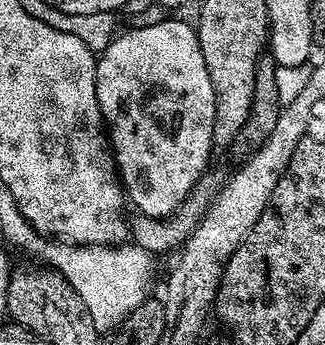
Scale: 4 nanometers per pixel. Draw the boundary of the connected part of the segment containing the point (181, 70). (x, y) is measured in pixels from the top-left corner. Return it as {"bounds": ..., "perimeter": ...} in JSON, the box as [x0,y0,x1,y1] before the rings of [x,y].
{"bounds":[95,18,215,218],"perimeter":[[[164,18],[157,26],[128,27],[126,31],[120,31],[96,59],[95,93],[126,199],[130,203],[132,200],[144,216],[166,218],[178,212],[212,163],[211,148],[215,144],[213,82],[209,82],[209,70],[205,70],[199,33],[192,25],[190,28],[183,20]]]}

